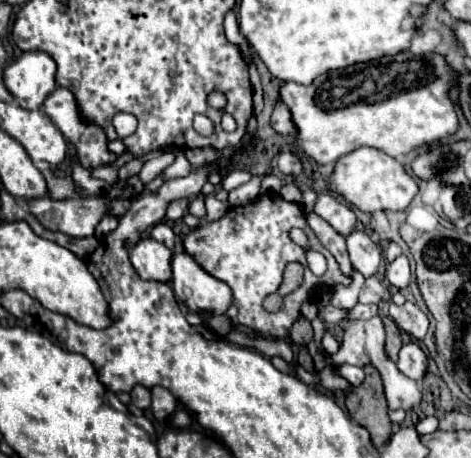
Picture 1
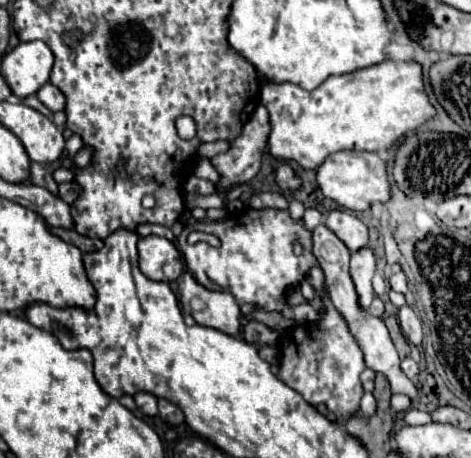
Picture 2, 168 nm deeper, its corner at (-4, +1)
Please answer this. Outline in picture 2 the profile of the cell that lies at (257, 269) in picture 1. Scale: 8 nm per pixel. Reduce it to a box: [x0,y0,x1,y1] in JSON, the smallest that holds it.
[177,210,317,312]

